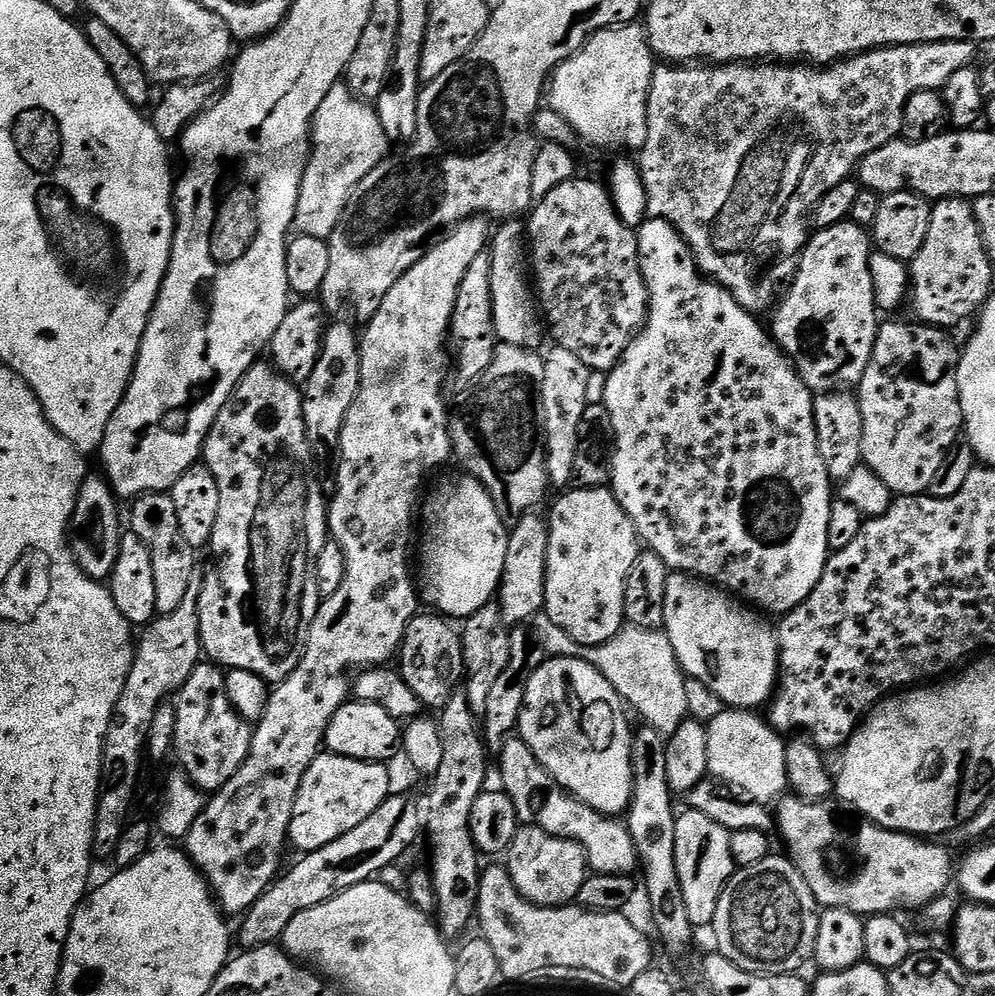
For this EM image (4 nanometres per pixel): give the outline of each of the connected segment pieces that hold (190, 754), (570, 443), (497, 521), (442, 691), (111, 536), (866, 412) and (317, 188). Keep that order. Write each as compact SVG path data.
M201 662L196 669L186 678L186 682L180 687L175 697L176 705L176 742L174 745L174 756L180 759L179 767L185 776L205 794L219 792L234 774L243 766L244 759L248 757L248 751L252 745L254 728L249 721L240 716L238 710L227 697L225 688L225 673L217 665L211 662Z
M555 346L549 349L549 352L543 353L544 373L540 395L542 439L549 485L553 489L564 490L573 483L574 454L578 454L582 414L586 414L589 405L586 398L586 382L590 370L582 362L582 358L576 357L570 350L562 350Z
M467 474L461 477L457 484L444 484L429 496L427 493L422 504L424 545L420 548L418 592L423 603L425 600L432 607L429 609L448 618L470 617L482 606L493 603L506 566L510 531L498 514L498 506L494 506L494 498L479 480Z
M417 614L406 626L404 641L398 653L398 671L400 677L408 683L410 690L420 700L421 705L428 704L433 710L443 708L453 694L461 687L464 675L464 655L460 632L452 629L447 619L440 614Z
M89 475L80 486L80 497L70 521L70 547L80 571L101 582L111 577L120 549L120 508L118 497L103 475Z
M911 323L877 327L868 374L858 385L863 463L893 494L904 498L927 493L946 450L961 439L964 423L958 394L958 344L956 348L945 329Z
M347 83L336 84L326 98L322 98L322 106L318 106L316 117L312 120L312 138L308 165L304 171L304 186L298 194L298 206L294 214L293 229L301 236L322 238L327 240L338 226L342 214L348 208L356 187L374 170L374 166L385 159L384 152L390 147L388 135L382 130L382 122L378 122L378 114L371 103L360 100L348 88Z

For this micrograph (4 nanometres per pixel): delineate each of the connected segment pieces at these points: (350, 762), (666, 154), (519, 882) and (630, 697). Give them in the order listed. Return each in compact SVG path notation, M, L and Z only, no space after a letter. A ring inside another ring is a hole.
M327 750L321 751L314 762L310 762L310 770L306 770L306 778L302 778L302 786L294 802L294 814L288 827L291 847L296 847L300 854L321 850L322 846L329 845L361 825L386 802L389 790L387 763L355 760Z
M935 40L929 44L894 44L887 48L872 48L869 52L858 52L854 56L847 57L842 60L837 60L836 63L827 66L809 66L804 62L737 62L735 64L713 64L711 62L685 62L683 64L673 64L671 62L660 62L655 65L653 70L652 81L649 86L649 100L648 100L648 124L649 137L646 138L646 144L639 153L638 167L640 169L640 176L644 179L644 188L648 191L648 210L647 215L653 220L665 220L670 222L670 226L674 226L678 230L678 234L682 234L682 238L690 246L690 250L694 254L696 264L699 266L701 273L707 279L721 284L747 312L753 314L767 313L773 307L774 299L772 295L775 294L776 288L772 285L772 280L768 276L764 276L768 272L768 260L772 260L775 256L784 256L787 252L799 254L804 251L805 244L810 239L810 217L812 210L822 198L822 194L826 194L826 190L834 190L834 186L838 186L838 182L849 179L857 171L858 165L866 158L866 154L870 154L874 150L878 150L882 146L886 146L890 141L897 139L904 130L904 107L906 102L915 92L922 90L940 90L943 89L944 84L950 78L950 74L954 74L954 70L962 70L969 67L972 61L972 48L974 48L971 40Z
M522 826L518 830L506 853L506 867L522 898L544 908L571 905L590 875L588 859L578 842L548 836L546 830L531 826Z
M539 615L534 621L534 635L541 648L549 657L554 656L576 656L580 660L586 661L590 666L594 666L607 678L610 686L620 695L621 700L633 713L637 712L641 716L643 723L649 728L655 728L661 736L667 738L673 736L682 726L682 722L689 719L688 712L688 684L678 658L670 646L670 638L663 630L621 630L614 638L610 638L601 644L586 646L580 644L562 626L554 626L554 622L546 615Z

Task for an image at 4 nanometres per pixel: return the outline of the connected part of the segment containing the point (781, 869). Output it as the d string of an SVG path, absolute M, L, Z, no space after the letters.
M773 854L758 862L758 866L741 868L732 873L731 880L722 890L722 898L718 898L718 910L710 928L716 931L719 955L734 962L734 966L756 976L786 976L799 973L800 967L812 960L821 911L810 886L806 886L806 878L802 878L791 859L784 854Z

